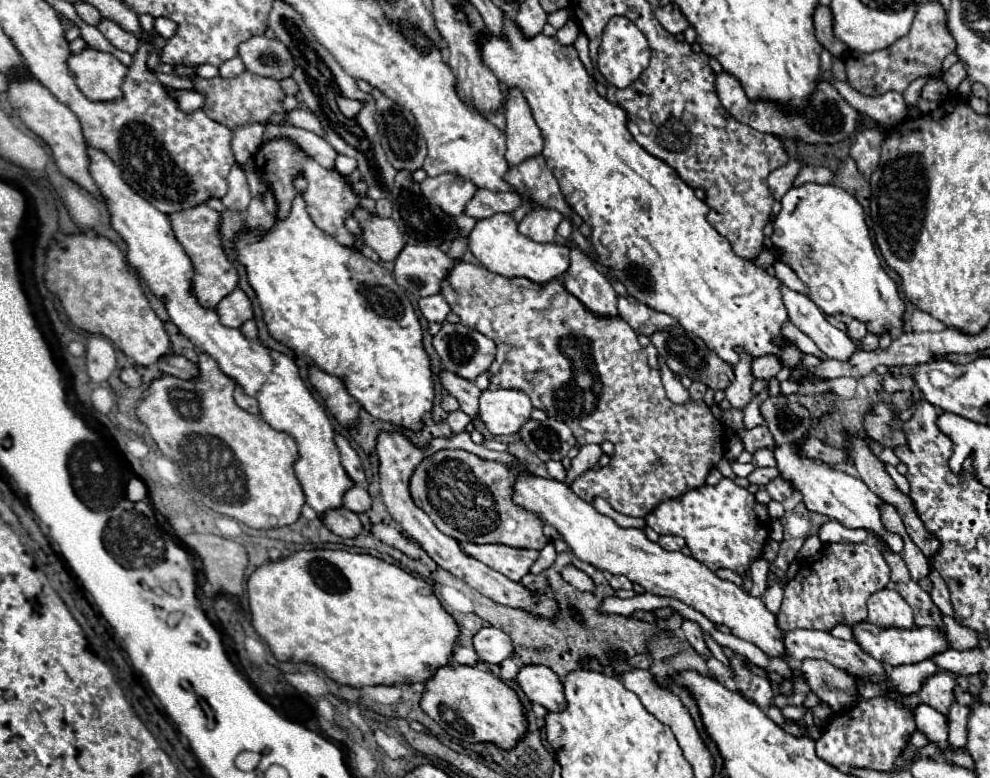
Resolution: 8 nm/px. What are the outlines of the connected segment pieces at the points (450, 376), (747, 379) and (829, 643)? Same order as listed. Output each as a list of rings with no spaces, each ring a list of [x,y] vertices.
[[[441,371],[439,381],[441,381],[443,389],[459,401],[461,409],[471,419],[475,419],[477,411],[479,411],[479,395],[481,395],[481,391],[475,387],[475,383],[463,379],[463,377],[455,375],[455,373],[449,373],[449,371]]]
[[[737,349],[739,353],[739,363],[735,365],[735,381],[725,389],[727,393],[727,401],[731,403],[731,407],[735,409],[745,409],[745,405],[751,401],[751,383],[753,383],[753,375],[751,375],[751,363],[753,359],[749,355],[743,353],[743,349]]]
[[[799,629],[799,631],[787,631],[783,633],[785,641],[785,657],[791,665],[791,669],[797,669],[803,659],[825,659],[831,665],[835,665],[841,671],[847,671],[849,675],[855,675],[855,679],[867,679],[867,683],[887,683],[887,669],[881,661],[867,655],[855,641],[837,639],[827,631],[811,631],[811,629]]]

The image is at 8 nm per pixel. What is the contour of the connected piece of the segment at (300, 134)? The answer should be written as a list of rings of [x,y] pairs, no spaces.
[[[267,125],[263,131],[263,141],[273,141],[273,139],[291,139],[305,155],[315,159],[319,165],[327,169],[335,165],[335,155],[337,155],[335,149],[321,135],[315,135],[313,131],[289,125]]]

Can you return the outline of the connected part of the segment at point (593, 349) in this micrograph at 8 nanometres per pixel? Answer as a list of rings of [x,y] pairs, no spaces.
[[[453,261],[451,271],[441,283],[441,295],[465,327],[475,327],[479,333],[495,341],[495,361],[487,371],[495,387],[517,389],[529,395],[535,409],[563,421],[573,431],[577,445],[603,441],[615,445],[615,455],[609,467],[587,471],[571,483],[571,489],[585,501],[599,495],[607,499],[615,511],[643,517],[655,507],[655,503],[663,503],[663,499],[671,499],[671,495],[683,495],[683,491],[701,487],[709,471],[715,469],[723,457],[725,427],[713,417],[703,401],[707,387],[695,381],[689,387],[693,403],[671,403],[665,395],[659,371],[651,369],[647,363],[637,333],[619,317],[607,319],[587,311],[557,279],[539,287],[539,283],[531,283],[531,279],[507,279],[475,263]]]

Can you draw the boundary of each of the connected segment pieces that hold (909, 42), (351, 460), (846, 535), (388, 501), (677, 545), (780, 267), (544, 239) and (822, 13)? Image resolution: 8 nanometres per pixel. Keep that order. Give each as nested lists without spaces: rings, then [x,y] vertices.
[[[923,3],[917,7],[911,31],[895,41],[891,47],[873,51],[873,53],[861,53],[861,51],[847,51],[843,57],[845,69],[847,69],[847,83],[863,93],[863,95],[883,95],[887,91],[903,93],[911,81],[923,75],[933,75],[941,71],[941,61],[955,51],[955,39],[945,27],[945,11],[941,3]]]
[[[337,435],[337,437],[335,437],[335,443],[337,443],[339,451],[341,451],[341,463],[343,463],[345,471],[347,471],[347,475],[349,475],[349,479],[351,479],[355,485],[363,485],[365,473],[363,473],[363,465],[361,465],[359,455],[351,449],[351,445],[347,443],[345,437]]]
[[[831,519],[827,521],[821,531],[819,531],[819,539],[823,543],[865,543],[869,539],[867,531],[855,531],[855,529],[849,529],[849,527],[843,527],[843,523]]]
[[[381,431],[379,437],[377,437],[377,457],[379,457],[379,483],[381,483],[381,495],[383,495],[383,501],[391,513],[391,517],[427,551],[427,555],[443,569],[447,569],[449,573],[453,573],[455,577],[463,579],[467,585],[471,585],[473,589],[477,589],[479,593],[483,593],[485,597],[501,603],[501,605],[509,605],[509,607],[521,607],[521,609],[527,609],[535,615],[541,615],[541,617],[555,617],[555,611],[557,611],[557,605],[555,601],[545,595],[545,593],[531,593],[527,591],[523,585],[507,579],[505,575],[501,575],[499,571],[487,567],[485,563],[479,563],[477,559],[471,559],[469,555],[465,555],[459,547],[459,543],[447,535],[443,535],[435,523],[429,519],[429,515],[419,509],[411,495],[409,495],[409,477],[413,475],[415,467],[427,457],[427,455],[433,455],[435,451],[439,449],[465,449],[465,451],[471,451],[483,459],[489,459],[489,461],[503,461],[507,465],[513,465],[515,457],[511,453],[499,453],[499,451],[489,451],[485,449],[483,445],[475,445],[469,437],[467,431],[459,433],[459,435],[449,435],[449,437],[435,437],[429,441],[429,445],[425,447],[415,447],[403,433],[399,431]]]
[[[661,535],[659,537],[659,545],[663,549],[667,549],[667,551],[679,551],[685,545],[685,539],[677,537],[677,535]]]
[[[775,261],[775,263],[773,263],[773,271],[775,271],[775,275],[781,279],[783,285],[787,285],[787,287],[793,289],[793,291],[799,291],[799,293],[807,295],[807,287],[801,283],[801,279],[795,275],[795,271],[793,271],[789,265],[785,265],[783,261]]]
[[[537,209],[519,223],[519,233],[537,243],[553,243],[557,239],[557,225],[563,215],[551,209]]]
[[[817,7],[813,13],[813,25],[815,25],[815,35],[819,39],[819,43],[833,55],[833,57],[843,57],[847,51],[847,45],[843,41],[839,41],[833,35],[833,17],[831,17],[831,9],[829,7]]]

